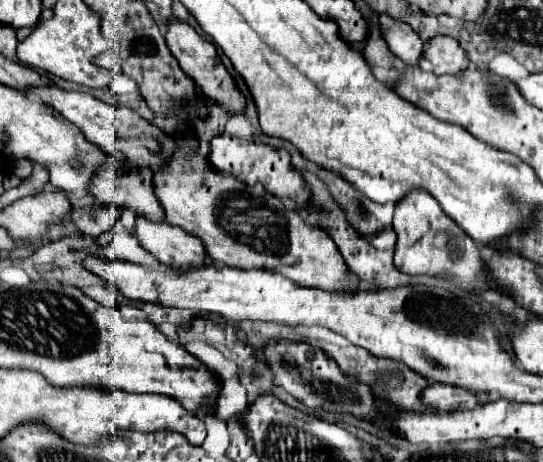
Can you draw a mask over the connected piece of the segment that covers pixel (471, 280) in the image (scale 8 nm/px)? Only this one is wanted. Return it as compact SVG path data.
M424 189L410 191L402 201L396 203L392 227L398 235L394 265L408 275L432 275L438 277L442 271L452 275L452 281L468 291L482 293L486 285L486 269L480 259L478 245L442 211L440 203Z

